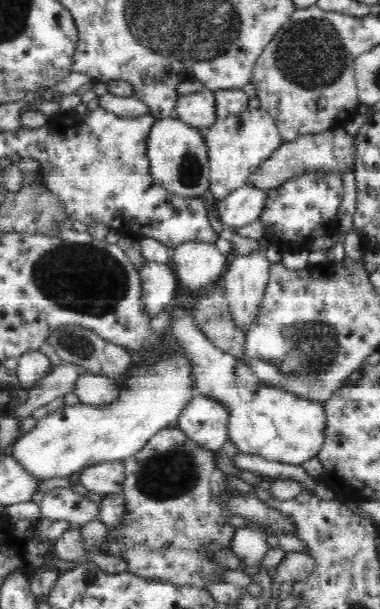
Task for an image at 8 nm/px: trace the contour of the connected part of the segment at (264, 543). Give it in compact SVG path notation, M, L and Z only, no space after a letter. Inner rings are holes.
M256 525L237 527L230 551L244 561L244 572L255 573L262 565L262 557L271 548L268 532L261 531Z

